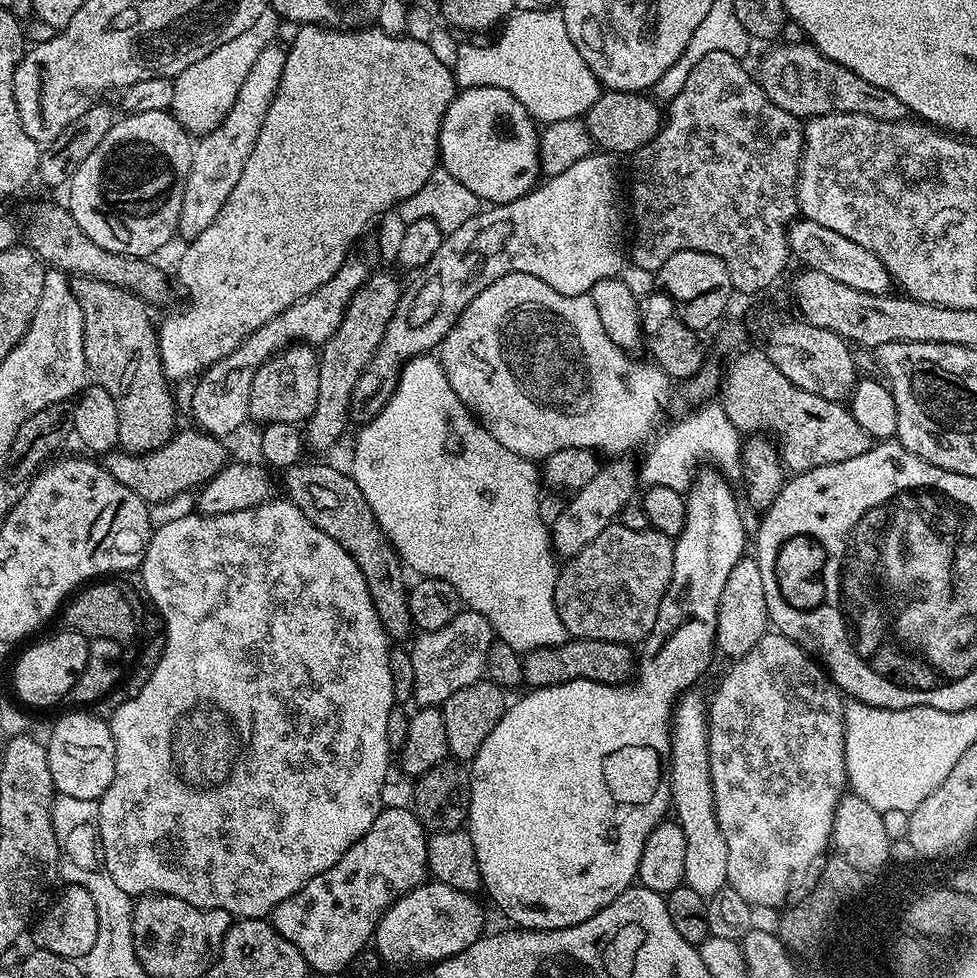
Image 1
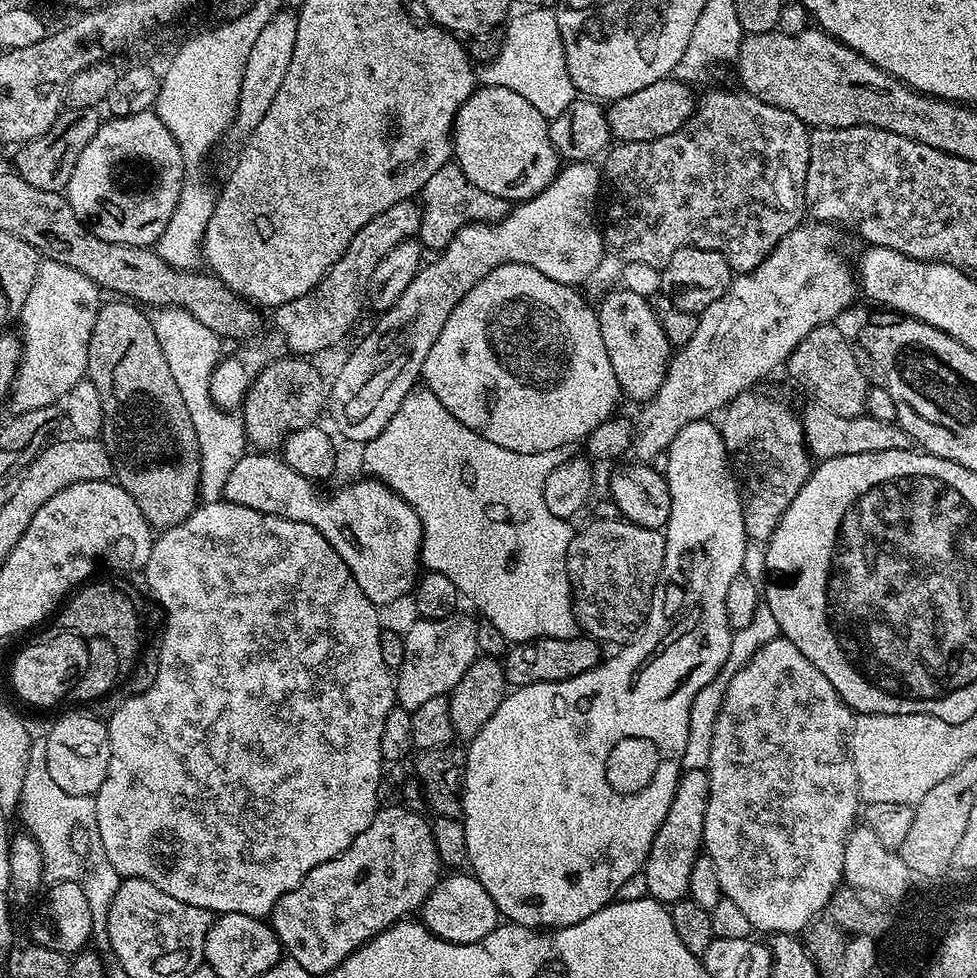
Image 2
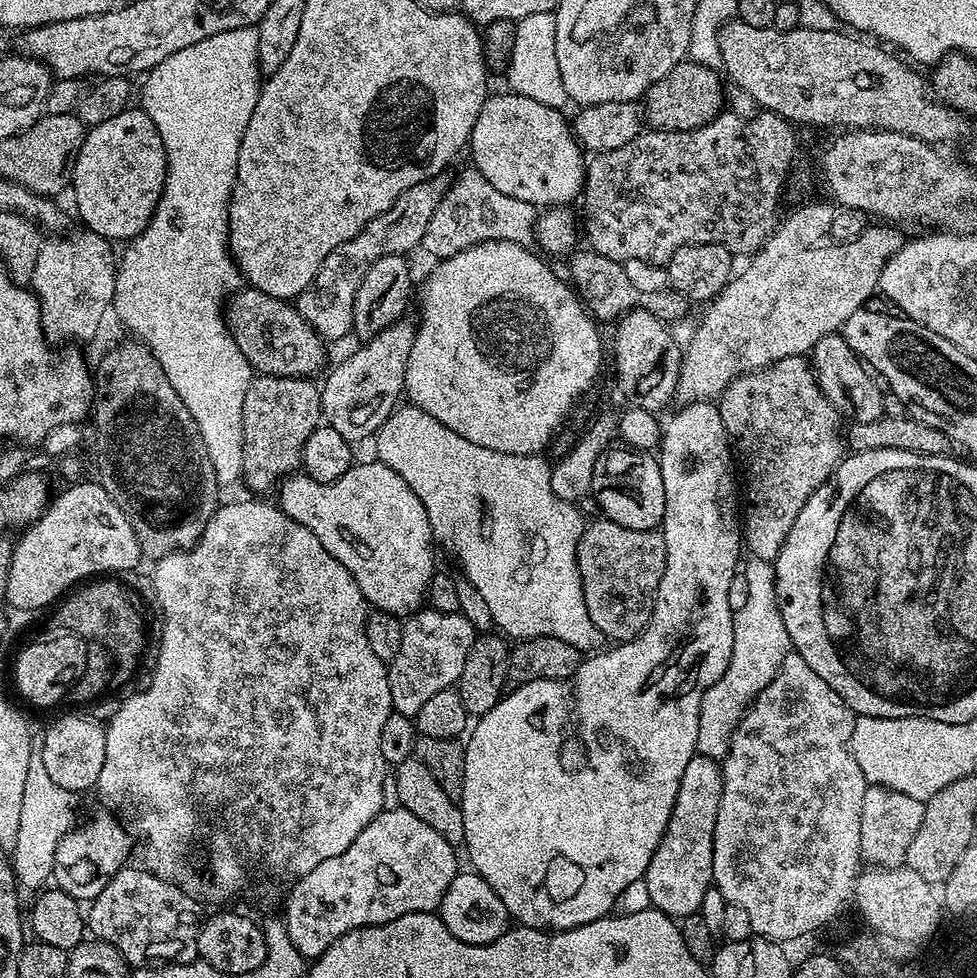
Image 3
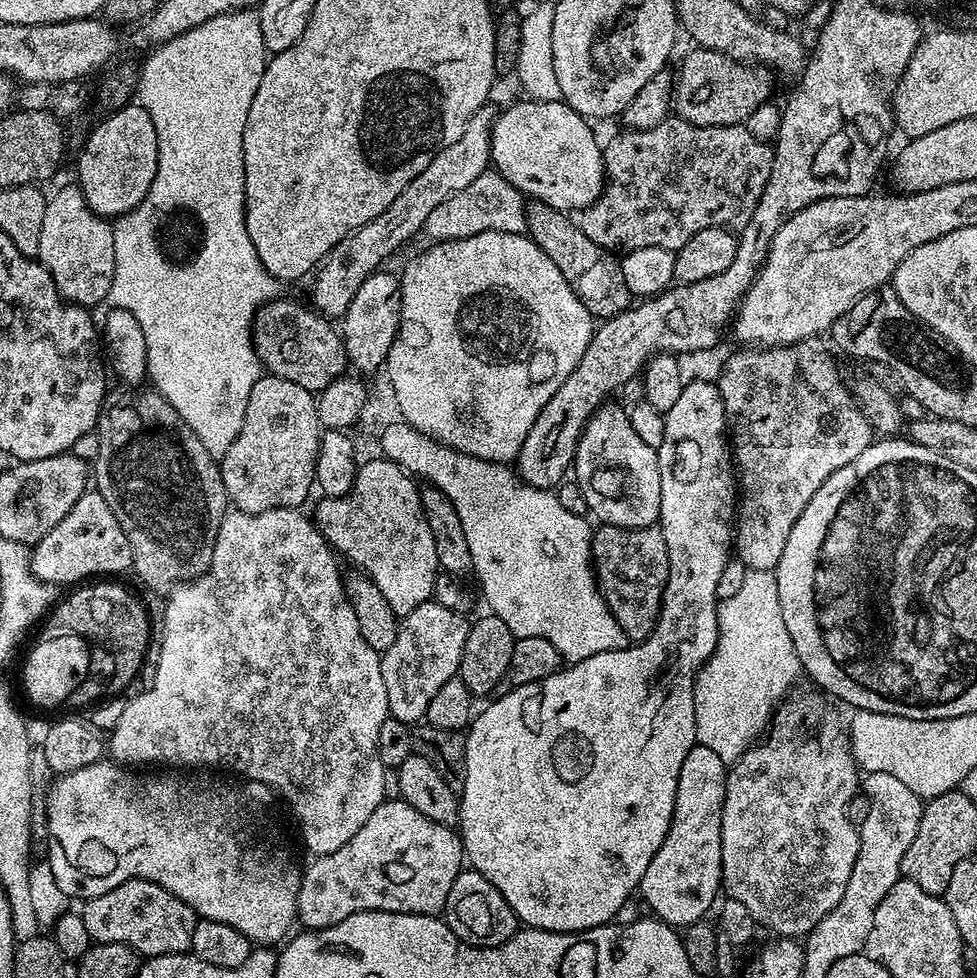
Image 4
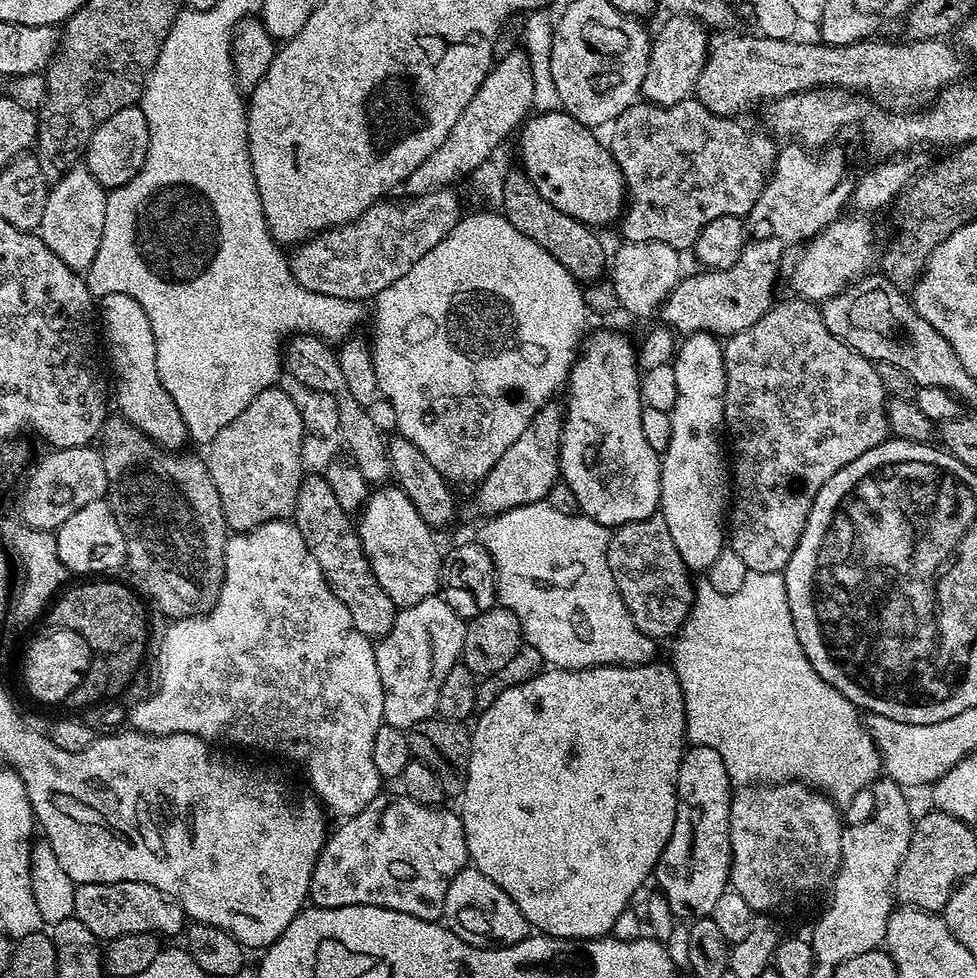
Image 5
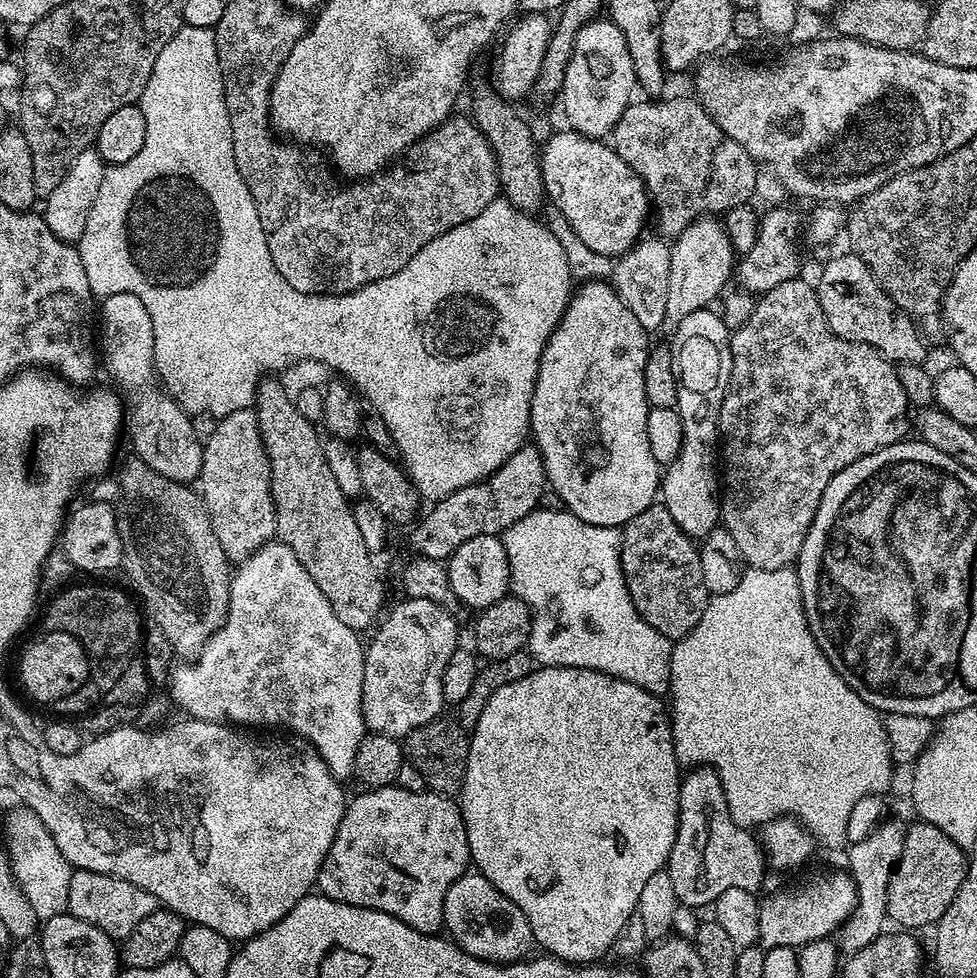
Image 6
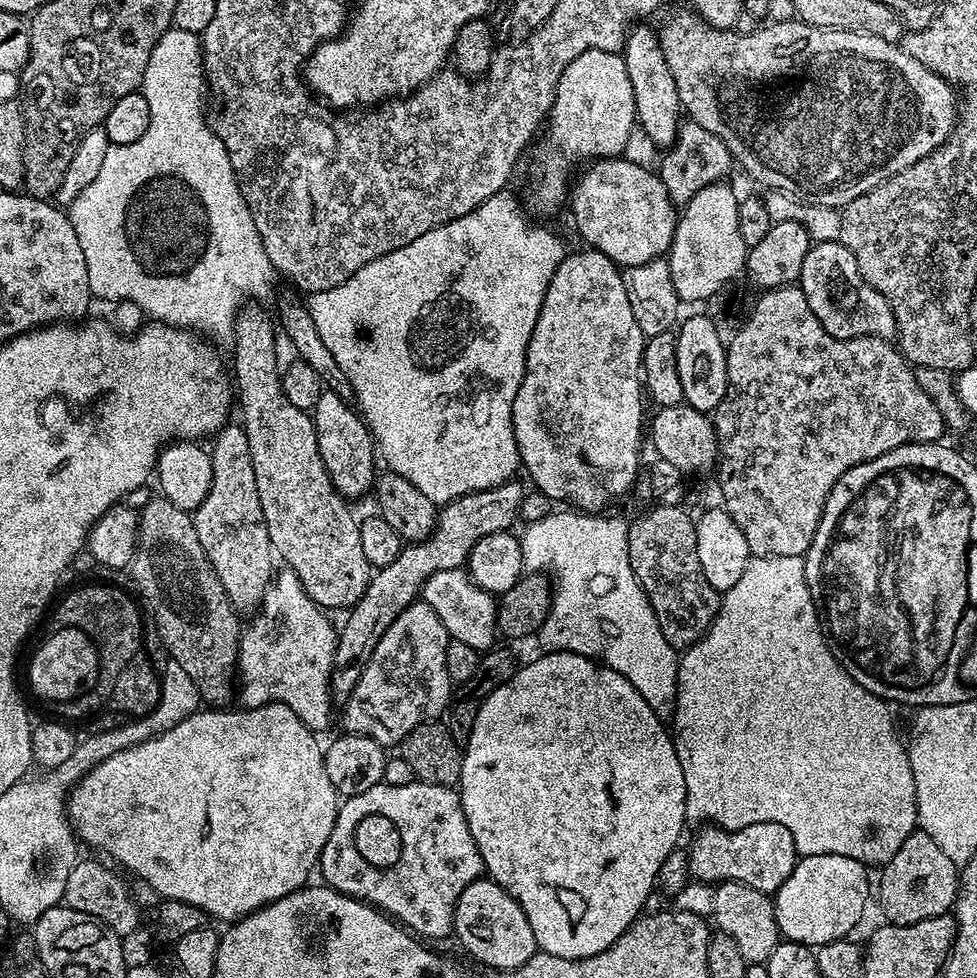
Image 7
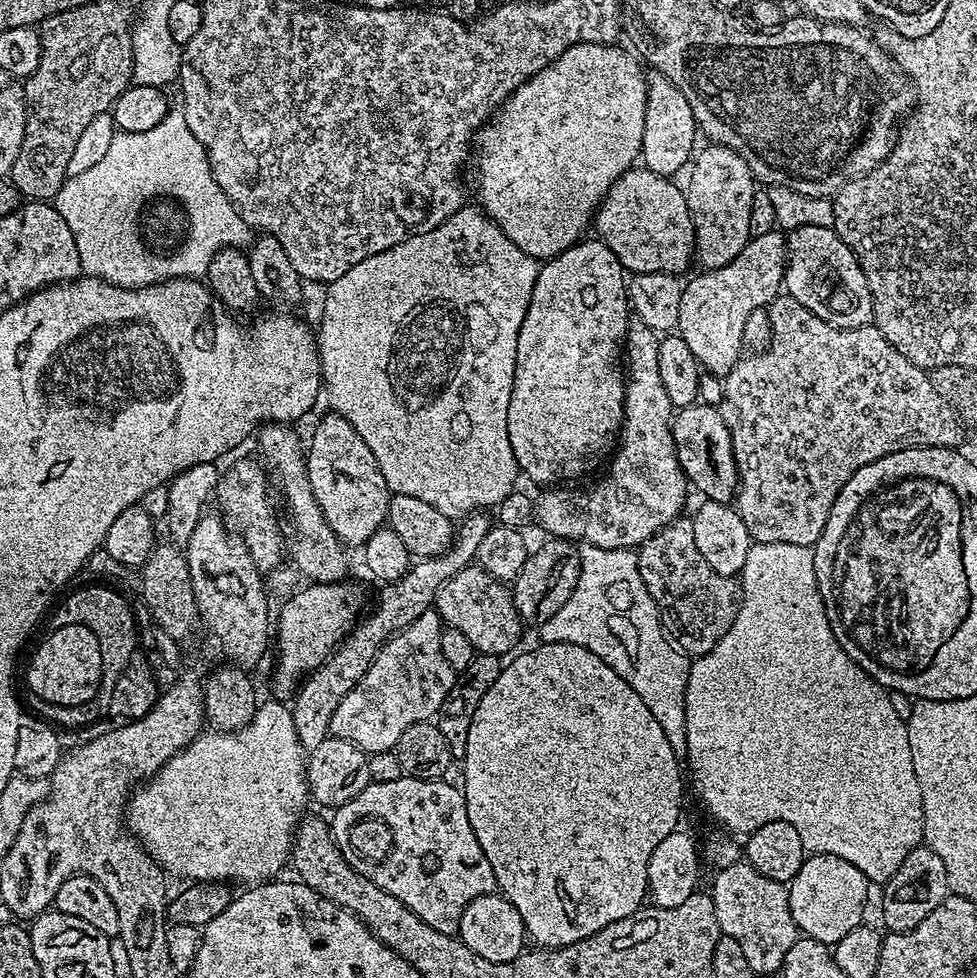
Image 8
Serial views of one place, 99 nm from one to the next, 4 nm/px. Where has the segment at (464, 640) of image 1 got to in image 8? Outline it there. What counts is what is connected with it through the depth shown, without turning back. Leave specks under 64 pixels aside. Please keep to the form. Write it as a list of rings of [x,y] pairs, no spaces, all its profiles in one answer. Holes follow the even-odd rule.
[[[429,610],[389,638],[370,670],[366,670],[362,682],[334,710],[334,718],[330,718],[331,735],[354,742],[354,746],[369,754],[391,752],[411,724],[431,721],[458,675],[442,655],[441,627],[439,612]]]

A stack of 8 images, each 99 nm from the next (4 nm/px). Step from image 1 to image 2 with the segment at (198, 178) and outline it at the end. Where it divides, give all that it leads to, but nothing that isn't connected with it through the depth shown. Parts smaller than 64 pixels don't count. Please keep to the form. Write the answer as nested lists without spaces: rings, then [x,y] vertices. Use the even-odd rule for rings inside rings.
[[[281,10],[275,12],[266,22],[263,30],[258,30],[258,39],[250,50],[250,58],[246,58],[246,70],[242,72],[242,86],[238,92],[236,117],[232,120],[231,135],[246,138],[262,122],[266,110],[274,103],[282,81],[286,79],[286,70],[290,70],[290,58],[294,58],[294,42],[298,39],[298,22],[296,12]]]

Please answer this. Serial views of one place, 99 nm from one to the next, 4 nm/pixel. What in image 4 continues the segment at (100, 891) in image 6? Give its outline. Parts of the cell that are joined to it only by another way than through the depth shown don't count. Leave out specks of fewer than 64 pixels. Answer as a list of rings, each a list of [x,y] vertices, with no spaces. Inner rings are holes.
[[[127,880],[122,886],[114,886],[114,890],[106,890],[106,894],[98,894],[98,898],[83,901],[82,911],[79,913],[82,922],[86,922],[86,930],[89,937],[95,943],[109,944],[118,942],[133,948],[141,957],[149,958],[158,955],[187,953],[192,947],[194,938],[194,926],[197,922],[197,914],[182,898],[170,894],[162,886],[158,886],[149,880]]]

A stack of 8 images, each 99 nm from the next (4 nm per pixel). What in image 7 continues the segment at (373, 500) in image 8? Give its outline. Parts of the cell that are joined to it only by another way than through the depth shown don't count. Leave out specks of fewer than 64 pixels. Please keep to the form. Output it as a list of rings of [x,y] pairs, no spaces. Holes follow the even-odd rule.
[[[327,390],[321,391],[316,407],[311,409],[310,415],[316,427],[316,437],[318,438],[318,450],[322,454],[322,462],[332,479],[332,485],[340,491],[340,495],[345,498],[352,496],[364,496],[373,491],[374,481],[378,475],[378,456],[374,451],[374,441],[368,425],[365,424],[363,416],[349,401],[338,398],[338,394]]]

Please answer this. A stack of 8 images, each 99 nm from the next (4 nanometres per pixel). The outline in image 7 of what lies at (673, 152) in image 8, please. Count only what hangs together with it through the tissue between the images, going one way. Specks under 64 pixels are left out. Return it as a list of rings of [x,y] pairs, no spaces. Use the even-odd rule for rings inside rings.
[[[637,23],[629,31],[622,55],[626,74],[630,74],[630,86],[634,90],[634,106],[639,131],[644,131],[645,138],[650,143],[657,144],[660,150],[667,150],[676,141],[682,123],[678,86],[674,86],[674,74],[670,74],[670,66],[666,66],[657,29],[647,28],[644,24],[647,23]]]

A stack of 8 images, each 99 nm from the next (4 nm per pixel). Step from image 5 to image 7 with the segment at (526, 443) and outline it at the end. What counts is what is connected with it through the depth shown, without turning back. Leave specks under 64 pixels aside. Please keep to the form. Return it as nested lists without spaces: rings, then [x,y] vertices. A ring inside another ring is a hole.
[[[519,479],[507,480],[493,488],[481,492],[471,492],[459,496],[443,505],[436,513],[436,529],[424,540],[409,543],[390,562],[390,566],[375,569],[358,602],[347,613],[348,616],[338,628],[334,662],[332,663],[332,698],[336,702],[347,702],[354,686],[358,686],[358,678],[362,678],[362,670],[366,670],[366,662],[370,662],[370,654],[374,654],[374,646],[382,642],[382,634],[390,630],[390,622],[402,614],[410,605],[417,603],[421,595],[424,580],[430,574],[442,570],[464,568],[468,563],[470,550],[486,534],[498,534],[509,531],[524,504],[524,488]]]

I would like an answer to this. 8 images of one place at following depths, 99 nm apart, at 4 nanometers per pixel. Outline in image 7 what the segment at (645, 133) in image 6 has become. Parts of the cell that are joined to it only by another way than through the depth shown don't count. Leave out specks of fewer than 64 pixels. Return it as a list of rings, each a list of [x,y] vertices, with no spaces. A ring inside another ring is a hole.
[[[690,118],[685,119],[680,125],[676,141],[672,147],[663,153],[658,167],[658,175],[662,186],[666,186],[666,194],[670,194],[672,203],[685,206],[703,187],[719,184],[734,169],[734,161],[730,150],[726,150],[726,142],[722,138],[714,138],[710,130],[698,126]]]

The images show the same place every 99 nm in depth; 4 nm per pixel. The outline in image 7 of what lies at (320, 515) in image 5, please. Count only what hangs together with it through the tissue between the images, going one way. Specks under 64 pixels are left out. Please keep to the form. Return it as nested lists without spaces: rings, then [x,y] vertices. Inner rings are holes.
[[[260,306],[245,307],[236,313],[232,336],[234,341],[236,340],[236,358],[232,364],[230,362],[230,368],[234,373],[238,408],[240,404],[238,420],[246,434],[246,442],[250,442],[250,462],[254,462],[258,502],[262,502],[262,514],[266,530],[270,534],[273,553],[288,563],[285,565],[302,582],[306,594],[317,606],[325,610],[350,610],[356,605],[358,598],[362,598],[374,569],[366,562],[366,553],[362,550],[357,517],[352,517],[352,512],[348,509],[349,501],[332,485],[330,474],[322,462],[316,427],[311,415],[305,409],[294,406],[290,398],[286,398],[282,363],[280,364],[279,358],[276,357],[278,332],[274,327],[273,317],[271,320]]]

